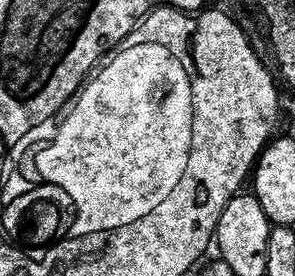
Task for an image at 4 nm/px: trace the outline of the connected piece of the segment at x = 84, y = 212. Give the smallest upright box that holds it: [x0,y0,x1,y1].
[36,42,192,238]

